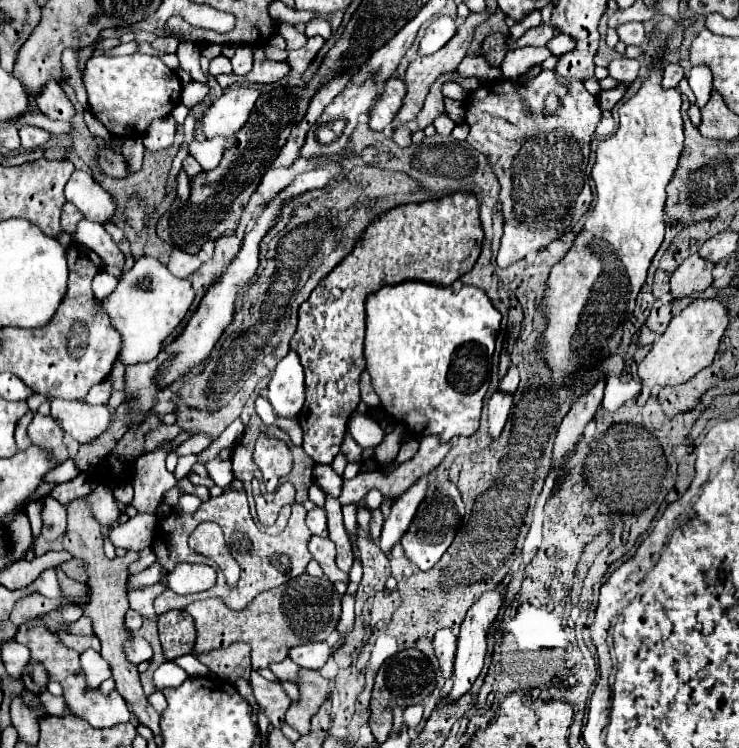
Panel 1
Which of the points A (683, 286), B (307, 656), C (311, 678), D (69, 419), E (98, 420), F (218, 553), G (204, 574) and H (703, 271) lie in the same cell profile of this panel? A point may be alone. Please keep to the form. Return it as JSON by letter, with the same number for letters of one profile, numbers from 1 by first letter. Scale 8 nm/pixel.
{"A":1,"B":2,"C":3,"D":4,"E":4,"F":5,"G":6,"H":1}

